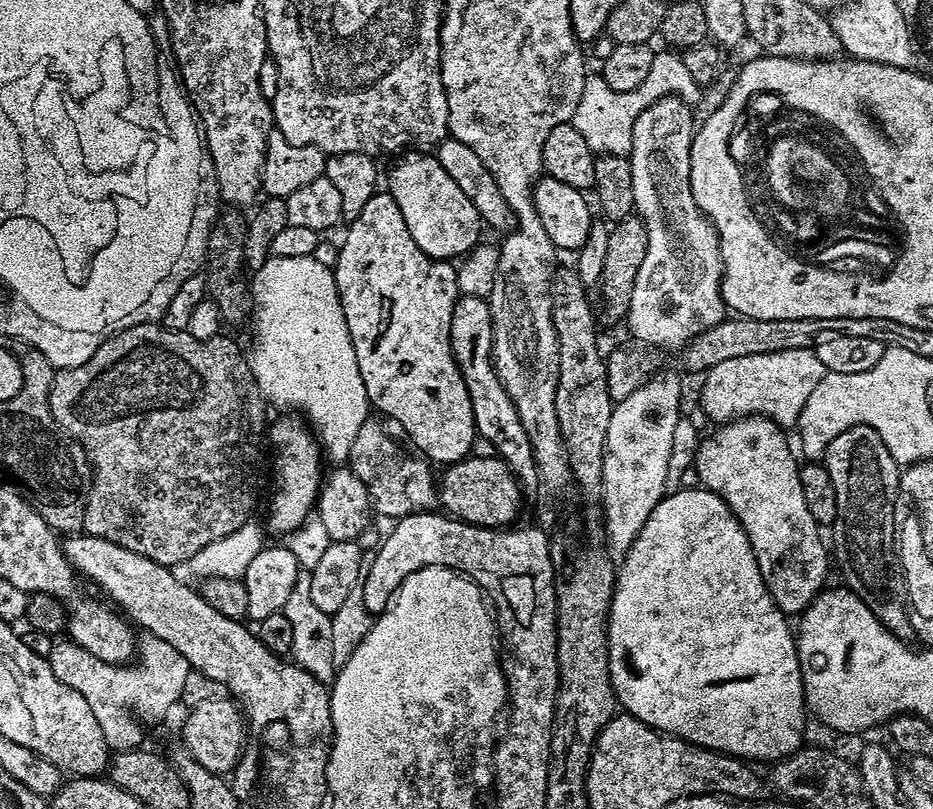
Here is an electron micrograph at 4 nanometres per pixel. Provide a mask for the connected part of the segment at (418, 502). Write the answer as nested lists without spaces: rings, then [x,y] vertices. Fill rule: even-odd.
[[[365,424],[358,430],[354,443],[350,448],[347,463],[352,472],[362,478],[367,486],[367,494],[373,508],[391,518],[404,517],[415,511],[429,509],[434,500],[437,501],[438,492],[436,482],[433,482],[429,470],[422,466],[418,470],[418,478],[413,478],[412,471],[407,469],[407,462],[395,460],[393,442],[376,426]]]

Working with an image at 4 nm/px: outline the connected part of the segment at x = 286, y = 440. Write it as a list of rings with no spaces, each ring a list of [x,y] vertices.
[[[280,422],[275,427],[275,439],[279,445],[279,457],[283,460],[283,464],[281,466],[279,495],[276,501],[267,509],[268,528],[274,534],[288,534],[292,531],[295,533],[297,530],[304,527],[310,516],[308,515],[308,511],[311,513],[314,505],[317,503],[318,493],[322,487],[321,481],[319,479],[316,481],[316,475],[320,472],[320,452],[322,456],[322,448],[321,445],[320,448],[316,445],[315,438],[300,424],[286,424],[286,422]]]

